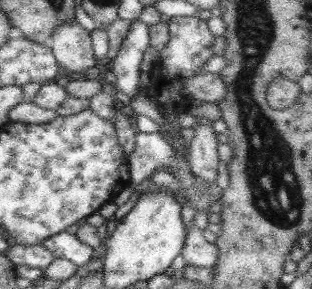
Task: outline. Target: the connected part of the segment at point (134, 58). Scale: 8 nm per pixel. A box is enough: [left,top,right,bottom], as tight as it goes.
[108,20,151,97]

